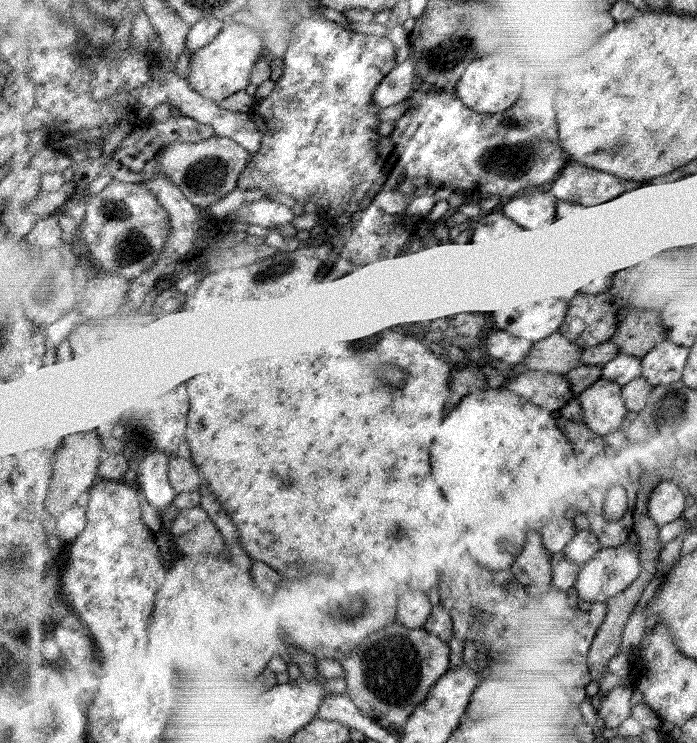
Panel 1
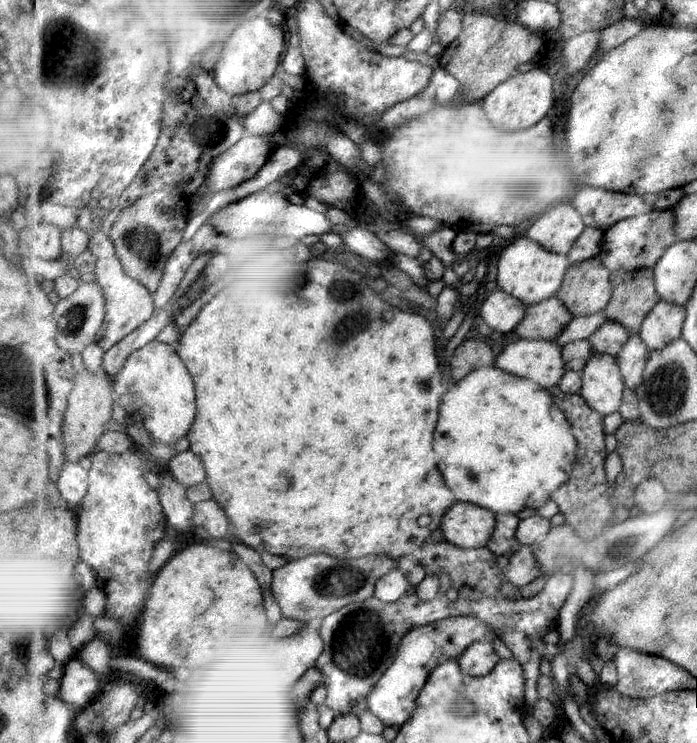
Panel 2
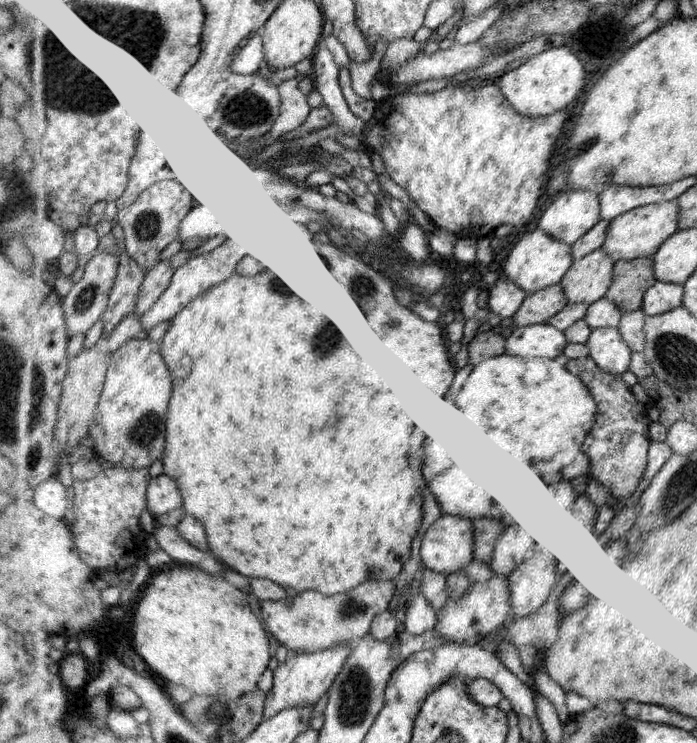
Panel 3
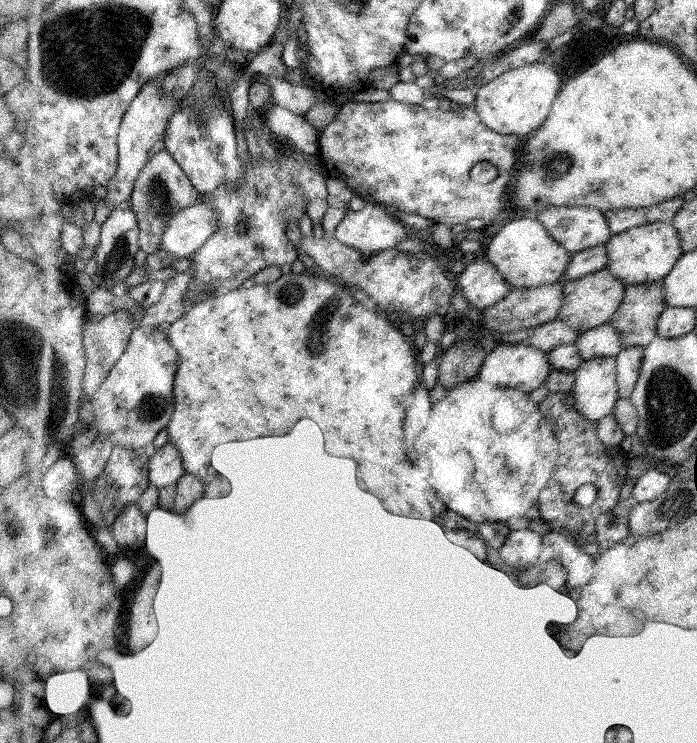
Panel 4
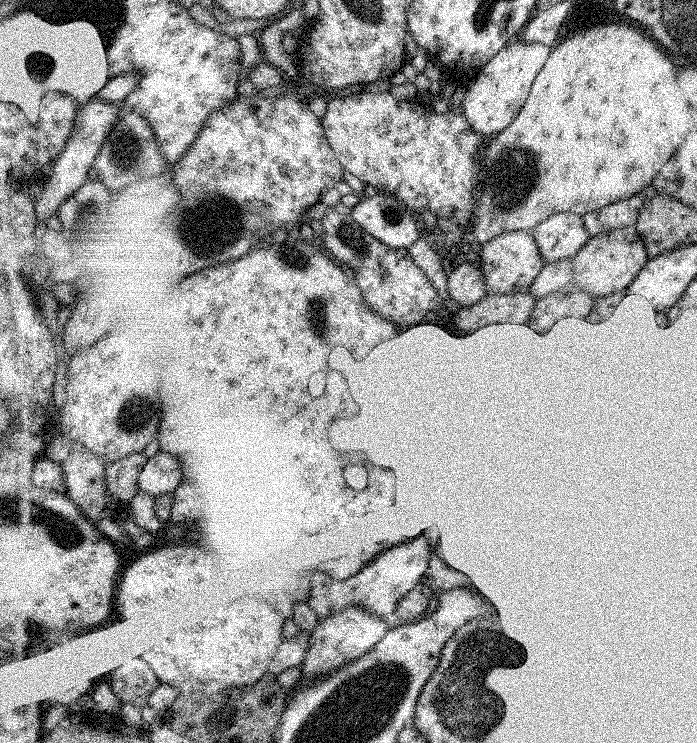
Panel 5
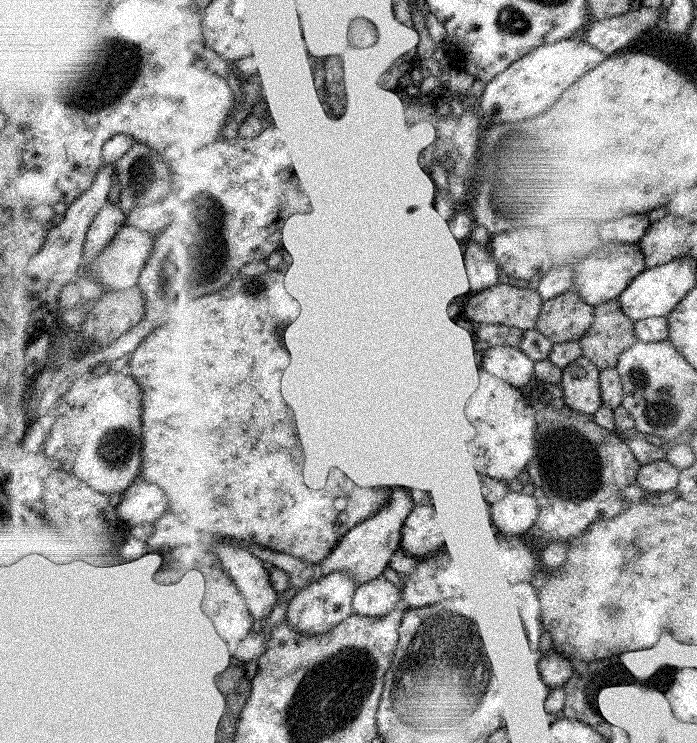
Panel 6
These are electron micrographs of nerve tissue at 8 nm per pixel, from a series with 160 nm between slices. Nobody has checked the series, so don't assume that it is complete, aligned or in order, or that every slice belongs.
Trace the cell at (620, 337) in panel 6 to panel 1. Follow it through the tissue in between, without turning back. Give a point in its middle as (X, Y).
(641, 331)

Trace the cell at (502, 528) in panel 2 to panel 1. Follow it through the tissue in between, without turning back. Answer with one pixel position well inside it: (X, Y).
(534, 570)

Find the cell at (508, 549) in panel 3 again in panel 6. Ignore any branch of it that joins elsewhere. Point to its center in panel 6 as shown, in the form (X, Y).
(516, 515)

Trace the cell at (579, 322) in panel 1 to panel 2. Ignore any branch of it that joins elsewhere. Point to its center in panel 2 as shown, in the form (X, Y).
(587, 287)

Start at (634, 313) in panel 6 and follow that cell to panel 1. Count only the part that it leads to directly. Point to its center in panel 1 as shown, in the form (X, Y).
(686, 317)

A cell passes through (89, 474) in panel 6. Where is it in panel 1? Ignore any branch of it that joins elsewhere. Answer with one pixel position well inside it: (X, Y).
(159, 418)

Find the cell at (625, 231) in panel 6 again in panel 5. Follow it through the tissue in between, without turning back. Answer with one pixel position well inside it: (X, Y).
(627, 213)

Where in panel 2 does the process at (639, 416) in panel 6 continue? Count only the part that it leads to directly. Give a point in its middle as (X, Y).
(678, 385)

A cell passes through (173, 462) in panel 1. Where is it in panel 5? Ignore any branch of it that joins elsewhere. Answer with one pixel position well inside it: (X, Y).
(163, 475)

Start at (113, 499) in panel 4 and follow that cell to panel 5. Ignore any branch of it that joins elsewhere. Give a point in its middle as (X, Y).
(124, 477)

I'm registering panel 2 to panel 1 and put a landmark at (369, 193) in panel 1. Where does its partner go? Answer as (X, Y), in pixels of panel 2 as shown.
(391, 217)

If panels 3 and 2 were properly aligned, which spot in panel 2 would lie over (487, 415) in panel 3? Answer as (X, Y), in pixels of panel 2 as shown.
(464, 442)

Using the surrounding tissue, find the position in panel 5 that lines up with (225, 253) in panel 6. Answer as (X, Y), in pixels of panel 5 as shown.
(249, 215)

